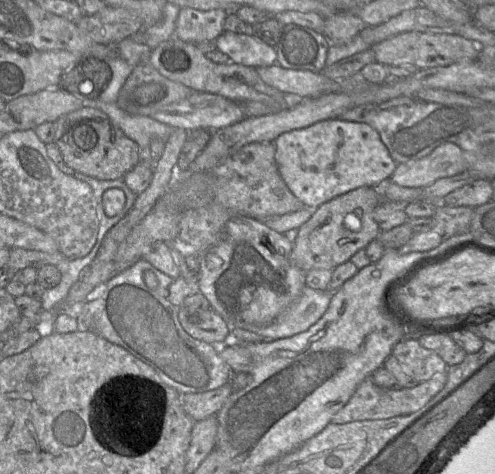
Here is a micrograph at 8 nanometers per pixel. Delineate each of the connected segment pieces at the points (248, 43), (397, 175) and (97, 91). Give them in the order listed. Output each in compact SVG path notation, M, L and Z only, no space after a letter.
M223 31L216 39L216 47L219 51L226 54L230 61L236 64L249 67L266 67L277 63L276 49L253 35L238 34L230 31Z
M446 142L421 159L397 164L390 180L402 187L424 188L441 178L464 171L466 161L461 148L455 143Z
M83 56L62 75L59 87L80 99L98 99L111 78L106 61Z

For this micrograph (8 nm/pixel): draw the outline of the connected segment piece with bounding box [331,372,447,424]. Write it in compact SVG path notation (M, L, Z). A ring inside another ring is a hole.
M439 372L414 387L380 387L373 382L371 377L367 377L358 385L348 402L332 417L331 422L344 424L354 421L388 419L413 413L436 395L444 387L446 380L447 373Z

